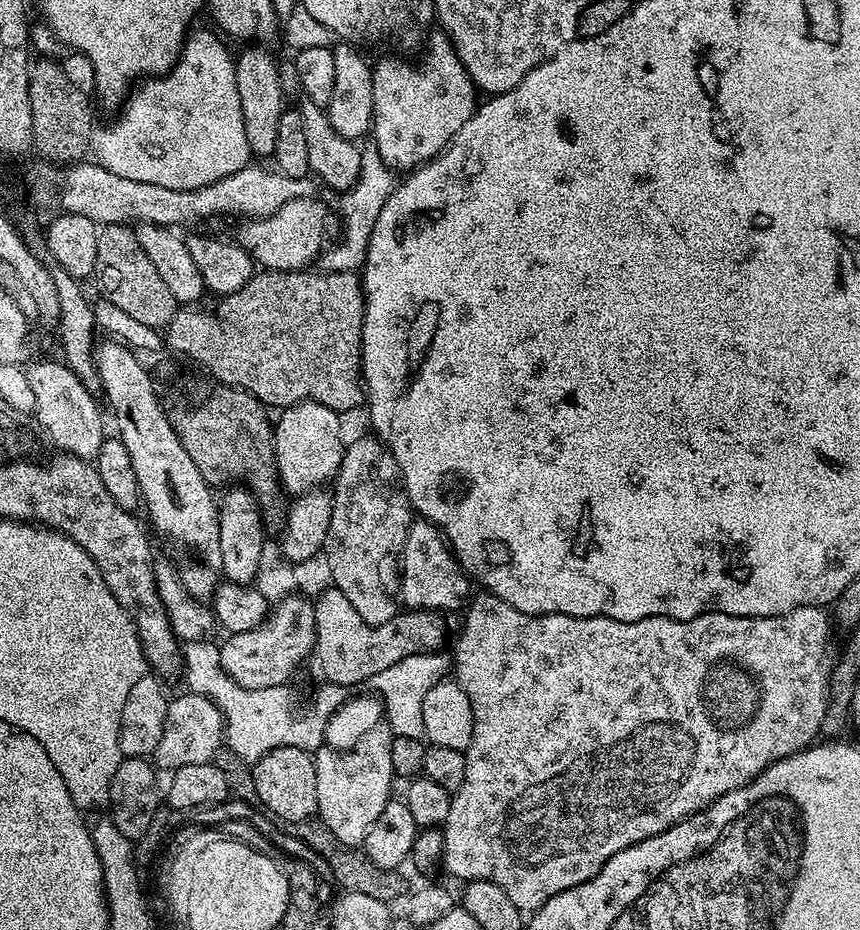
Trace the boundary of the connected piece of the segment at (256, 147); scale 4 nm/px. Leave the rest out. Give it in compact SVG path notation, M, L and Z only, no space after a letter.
M248 46L241 56L235 57L238 102L242 102L242 122L246 126L246 142L252 156L275 157L278 146L278 118L286 111L284 84L280 81L280 68L264 46Z

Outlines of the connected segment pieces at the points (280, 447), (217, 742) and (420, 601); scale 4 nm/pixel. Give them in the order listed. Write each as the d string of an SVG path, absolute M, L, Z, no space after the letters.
M302 400L283 409L279 416L280 421L275 421L274 431L276 467L280 473L283 491L289 497L295 498L304 492L327 485L342 466L346 437L344 438L344 432L340 429L341 413L313 400Z
M181 691L181 696L173 695L168 701L166 726L162 730L162 742L158 742L154 753L157 769L175 770L182 766L198 766L215 761L216 752L225 743L224 716L210 696L197 692Z
M413 519L406 535L404 552L399 559L399 603L408 610L459 613L470 596L468 583L470 577L456 561L456 554L449 548L444 533L428 520Z

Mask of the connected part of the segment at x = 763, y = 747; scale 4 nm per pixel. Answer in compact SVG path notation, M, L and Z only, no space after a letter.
M481 591L479 595L471 597L470 603L463 613L463 616L465 615L464 629L461 630L460 637L456 640L456 656L454 652L454 679L456 683L462 686L462 690L466 690L466 698L470 698L470 706L474 710L474 738L470 742L468 751L464 753L466 778L462 782L462 786L451 793L450 814L442 826L444 830L442 868L445 868L450 875L457 876L460 882L485 880L486 882L494 882L494 886L502 886L502 891L509 896L510 902L514 902L514 906L518 906L520 911L525 914L535 912L550 898L554 898L554 894L562 894L562 890L570 890L574 886L594 878L594 874L598 874L598 870L602 870L602 866L606 866L606 862L614 854L618 854L646 838L662 834L680 820L685 820L686 817L702 811L706 806L710 806L718 798L730 794L730 790L738 790L742 786L746 786L751 780L758 778L758 774L762 774L762 770L766 770L774 762L809 747L820 733L822 717L826 714L826 706L830 699L828 694L830 676L826 671L826 664L824 668L824 655L828 652L830 616L823 607L795 608L781 616L731 616L721 612L707 612L689 620L675 620L669 616L651 616L650 618L642 618L638 622L618 622L614 618L606 618L605 616L567 616L557 612L545 616L531 616L522 610L514 610L514 606L502 602L502 598L498 598L492 592Z

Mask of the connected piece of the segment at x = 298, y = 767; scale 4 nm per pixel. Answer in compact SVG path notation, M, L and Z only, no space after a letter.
M294 746L270 750L251 765L254 787L263 810L273 817L282 818L286 824L296 824L316 816L318 806L318 778L316 762L309 753Z

